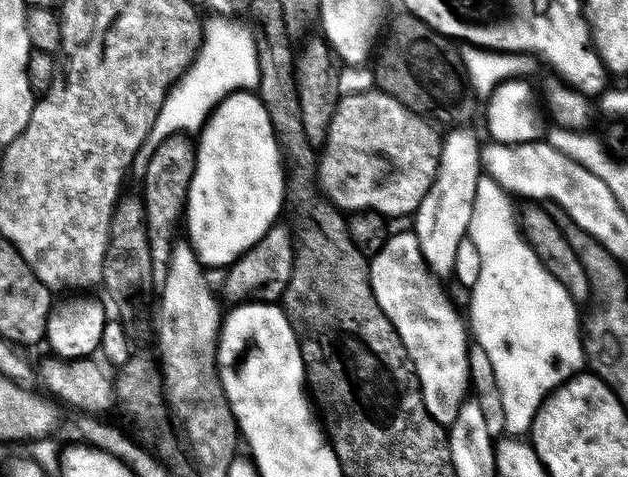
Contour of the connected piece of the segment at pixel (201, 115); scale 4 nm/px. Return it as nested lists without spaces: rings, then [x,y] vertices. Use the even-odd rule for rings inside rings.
[[[212,16],[202,26],[202,45],[192,68],[174,86],[165,100],[163,111],[156,120],[152,133],[145,141],[151,149],[158,149],[167,138],[182,133],[198,132],[204,128],[213,110],[238,89],[249,91],[260,86],[261,67],[258,63],[256,36],[236,20],[224,16]]]

